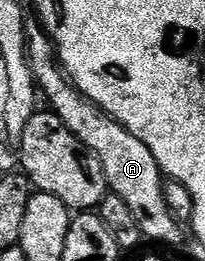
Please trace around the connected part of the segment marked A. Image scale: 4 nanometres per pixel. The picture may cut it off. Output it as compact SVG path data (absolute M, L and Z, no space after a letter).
M30 19L26 23L26 60L30 62L30 70L34 73L35 86L46 96L49 108L62 120L64 127L84 143L100 159L104 167L106 184L109 192L120 195L124 203L132 211L136 223L140 223L140 231L147 242L159 241L162 245L178 245L182 241L183 226L168 211L168 203L164 199L164 174L156 163L156 155L136 139L114 117L109 117L98 105L93 105L66 76L54 48L53 41L37 20Z

